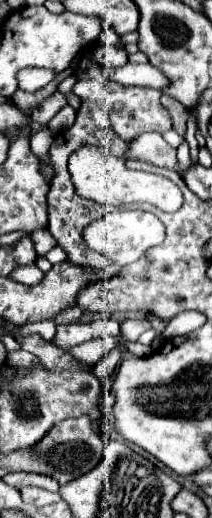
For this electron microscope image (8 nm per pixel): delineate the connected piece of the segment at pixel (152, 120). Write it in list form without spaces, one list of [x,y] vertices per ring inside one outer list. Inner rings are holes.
[[[107,80],[101,88],[101,94],[97,96],[97,102],[103,106],[103,110],[109,114],[113,130],[123,138],[125,142],[135,140],[137,136],[145,132],[167,132],[171,130],[171,116],[161,104],[161,92],[145,86],[121,86],[117,82]]]

